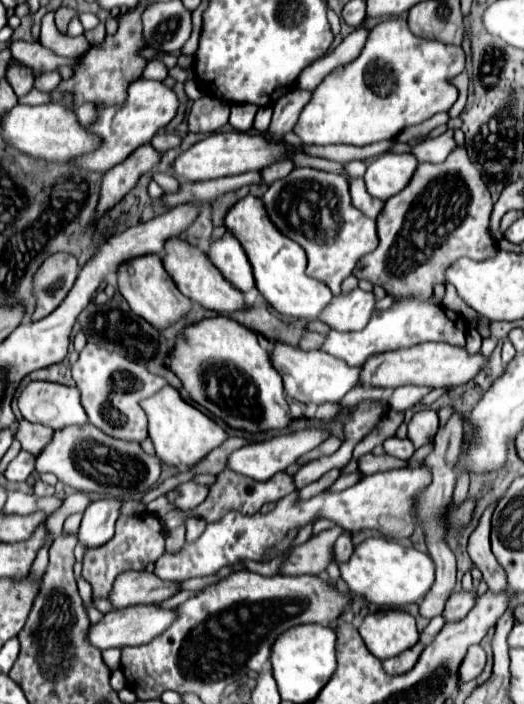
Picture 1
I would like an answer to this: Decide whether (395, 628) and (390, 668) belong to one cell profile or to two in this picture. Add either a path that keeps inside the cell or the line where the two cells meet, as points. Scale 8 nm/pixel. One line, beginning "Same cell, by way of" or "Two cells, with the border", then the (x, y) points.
Two cells, with the border (382, 661), (386, 660), (387, 658), (394, 658), (395, 656), (399, 656), (401, 652), (406, 652), (409, 648), (412, 648), (416, 643), (419, 642)

